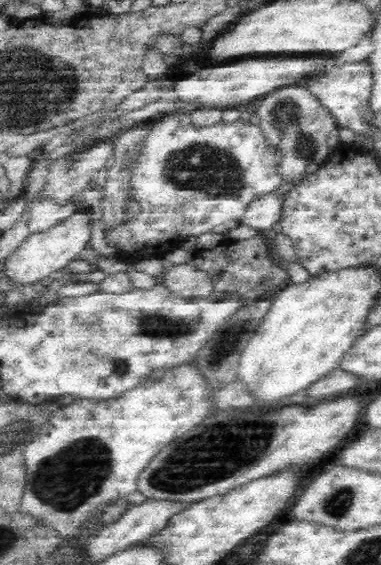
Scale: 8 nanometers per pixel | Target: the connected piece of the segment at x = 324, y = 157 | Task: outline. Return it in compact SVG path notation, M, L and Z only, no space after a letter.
M286 84L272 90L260 100L256 114L260 116L259 128L268 137L269 143L277 144L283 150L285 157L282 171L289 179L300 177L308 165L323 165L328 161L330 154L328 134L333 128L338 127L338 124L322 101L303 84L302 86Z

